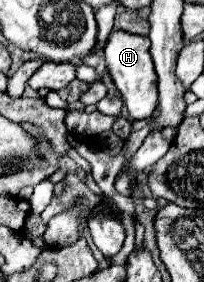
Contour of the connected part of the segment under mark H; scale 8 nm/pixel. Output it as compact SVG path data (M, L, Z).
M115 31L111 33L103 51L107 61L107 71L111 73L113 83L119 89L129 115L133 119L149 119L157 109L157 75L149 55L149 39L125 31Z

